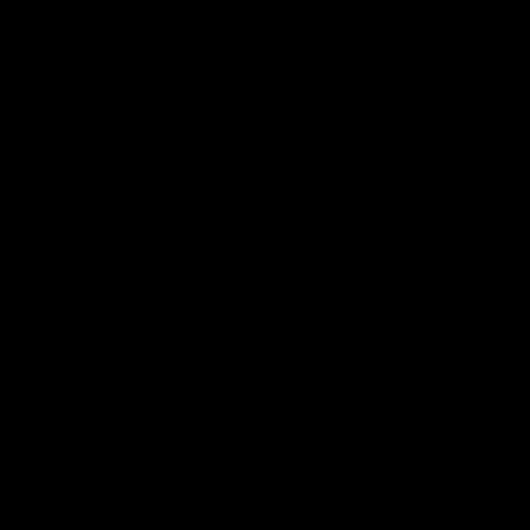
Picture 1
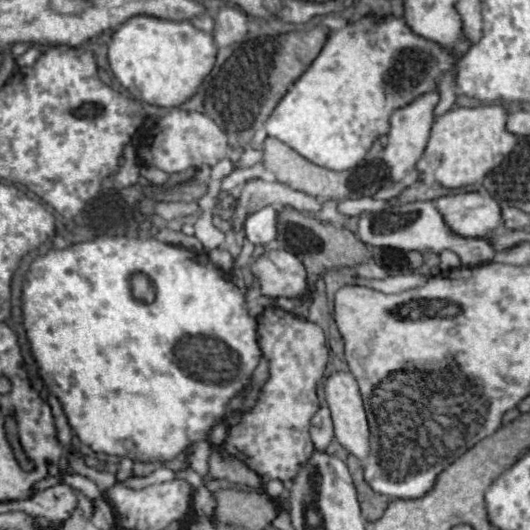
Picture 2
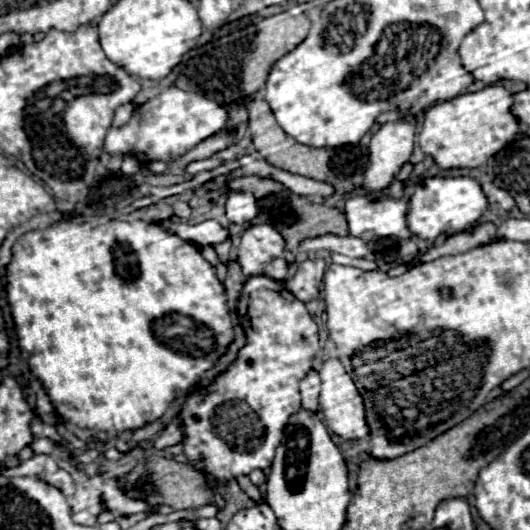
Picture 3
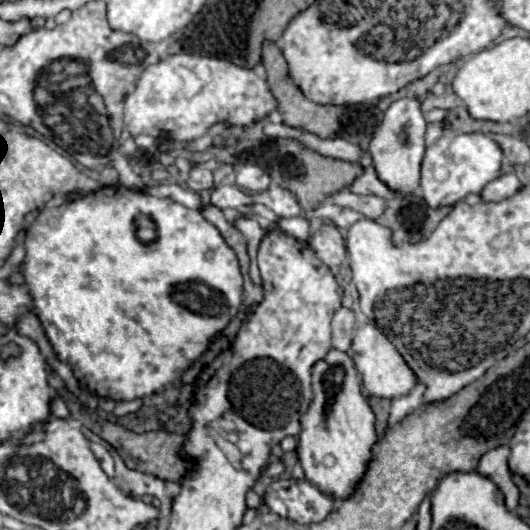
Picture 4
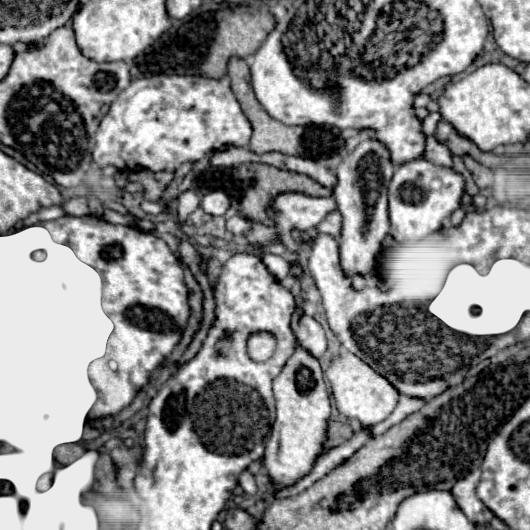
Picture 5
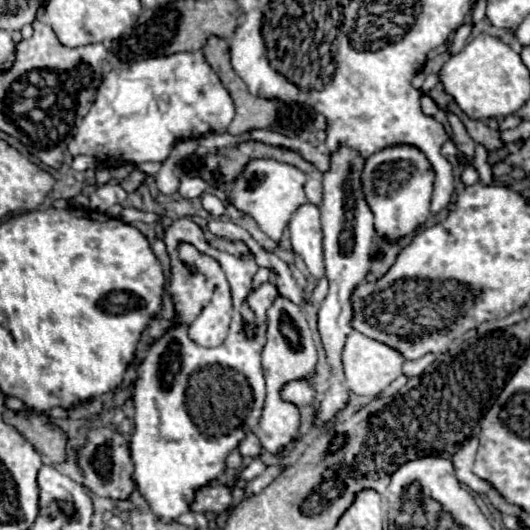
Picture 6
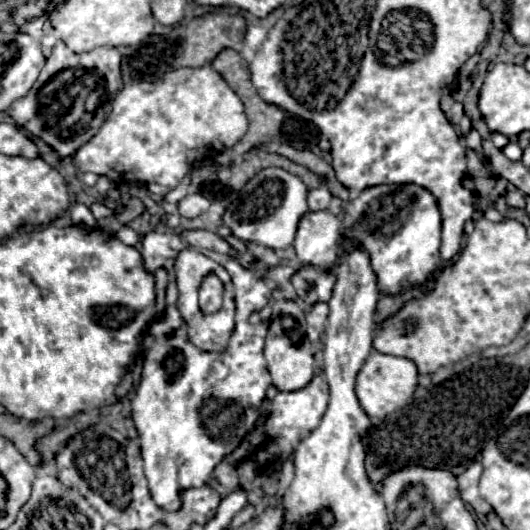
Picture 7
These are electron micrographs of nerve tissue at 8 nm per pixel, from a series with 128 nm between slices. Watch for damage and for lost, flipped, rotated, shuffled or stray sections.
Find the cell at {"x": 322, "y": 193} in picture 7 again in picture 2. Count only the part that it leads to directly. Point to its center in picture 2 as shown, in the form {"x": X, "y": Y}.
{"x": 370, "y": 270}

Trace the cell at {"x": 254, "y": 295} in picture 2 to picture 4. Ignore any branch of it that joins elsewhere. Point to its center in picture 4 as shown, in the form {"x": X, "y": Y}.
{"x": 254, "y": 234}

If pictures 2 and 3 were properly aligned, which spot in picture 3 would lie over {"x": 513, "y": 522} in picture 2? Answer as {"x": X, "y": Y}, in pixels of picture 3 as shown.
{"x": 498, "y": 507}

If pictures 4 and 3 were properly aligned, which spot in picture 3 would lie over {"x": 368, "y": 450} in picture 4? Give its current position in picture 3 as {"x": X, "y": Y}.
{"x": 333, "y": 490}

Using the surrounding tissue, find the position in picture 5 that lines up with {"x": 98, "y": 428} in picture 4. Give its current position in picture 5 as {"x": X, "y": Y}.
{"x": 66, "y": 451}

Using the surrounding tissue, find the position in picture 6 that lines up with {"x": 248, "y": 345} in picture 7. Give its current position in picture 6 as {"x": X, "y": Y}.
{"x": 239, "y": 327}

